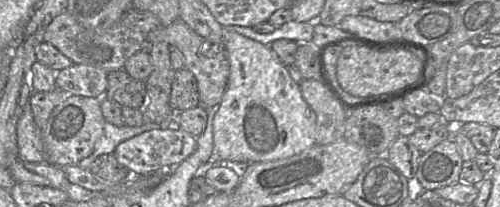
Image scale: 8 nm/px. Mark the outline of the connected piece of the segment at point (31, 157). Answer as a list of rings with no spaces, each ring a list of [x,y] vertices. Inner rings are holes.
[[[28,103],[17,123],[19,159],[27,162],[45,162],[41,131],[36,125]]]

